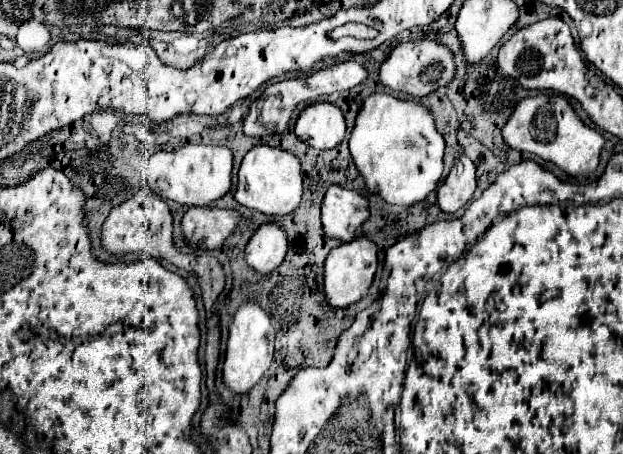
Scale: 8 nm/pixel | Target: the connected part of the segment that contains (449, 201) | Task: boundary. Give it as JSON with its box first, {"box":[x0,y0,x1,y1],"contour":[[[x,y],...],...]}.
{"box":[438,157,476,213],"contour":[[[468,157],[456,159],[452,165],[448,177],[444,179],[444,185],[438,189],[438,207],[444,213],[456,213],[460,207],[464,207],[476,189],[476,165]]]}

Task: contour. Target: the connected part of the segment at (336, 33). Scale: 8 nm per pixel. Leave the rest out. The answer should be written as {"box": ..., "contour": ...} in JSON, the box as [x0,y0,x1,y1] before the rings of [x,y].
{"box":[332,23,378,39],"contour":[[[346,23],[342,27],[336,27],[332,31],[332,37],[334,39],[340,39],[340,37],[354,37],[354,39],[374,39],[378,35],[376,29],[368,27],[368,25],[360,25],[360,23]]]}

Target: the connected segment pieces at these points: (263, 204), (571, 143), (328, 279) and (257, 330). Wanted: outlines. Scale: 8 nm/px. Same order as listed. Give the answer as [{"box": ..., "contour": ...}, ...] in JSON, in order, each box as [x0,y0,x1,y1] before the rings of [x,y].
[{"box":[234,145,302,217],"contour":[[[258,145],[250,149],[238,171],[238,189],[234,201],[252,211],[264,213],[266,217],[284,217],[300,205],[302,197],[302,173],[298,159],[278,147]]]},{"box":[502,95,604,179],"contour":[[[548,95],[526,97],[524,101],[520,101],[514,113],[510,115],[508,123],[504,125],[502,137],[508,147],[516,151],[534,153],[576,179],[590,177],[596,171],[600,163],[600,151],[604,145],[602,135],[584,125],[564,97]]]},{"box":[324,237,378,309],"contour":[[[356,237],[348,243],[342,243],[334,247],[324,263],[324,293],[326,303],[334,309],[346,309],[354,303],[358,303],[362,297],[368,295],[368,289],[372,285],[374,273],[378,267],[376,259],[376,245],[364,237]]]},{"box":[222,303,274,395],"contour":[[[256,303],[242,305],[236,311],[234,321],[230,325],[226,359],[224,359],[224,369],[222,369],[222,383],[232,393],[244,395],[268,371],[272,359],[274,359],[274,327],[270,323],[270,315],[264,309],[260,309]]]}]

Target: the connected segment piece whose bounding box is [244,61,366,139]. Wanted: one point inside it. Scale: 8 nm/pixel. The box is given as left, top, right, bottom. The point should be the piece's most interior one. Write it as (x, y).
(270, 114)

